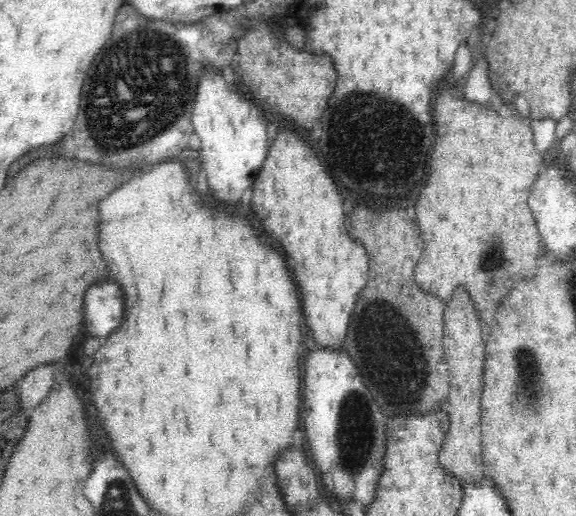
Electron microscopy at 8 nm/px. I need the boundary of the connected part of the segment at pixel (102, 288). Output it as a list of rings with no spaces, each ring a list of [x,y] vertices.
[[[102,282],[88,288],[84,298],[84,324],[92,337],[103,338],[122,325],[125,304],[122,290],[114,282]]]

